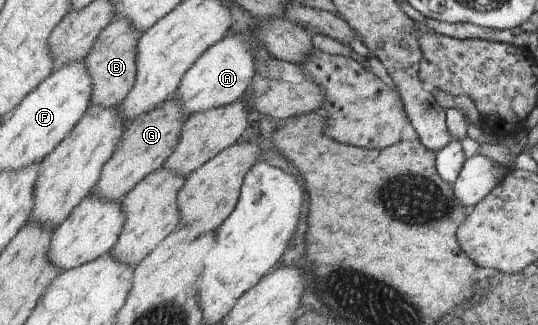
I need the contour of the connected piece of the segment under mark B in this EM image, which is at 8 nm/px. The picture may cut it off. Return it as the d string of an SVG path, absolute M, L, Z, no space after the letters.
M125 17L113 20L113 23L99 35L91 53L86 57L87 69L93 77L95 89L92 103L103 107L115 107L123 103L131 93L137 81L137 54L142 35L143 33Z

